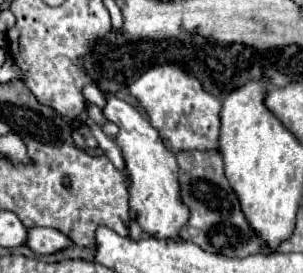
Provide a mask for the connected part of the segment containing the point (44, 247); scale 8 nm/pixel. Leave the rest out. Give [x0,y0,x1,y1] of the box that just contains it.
[29,228,73,256]

